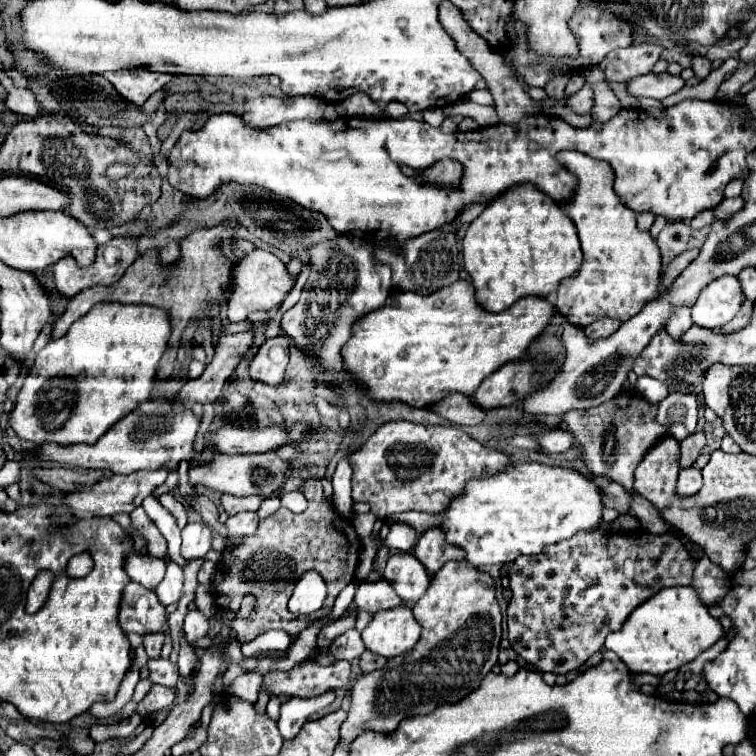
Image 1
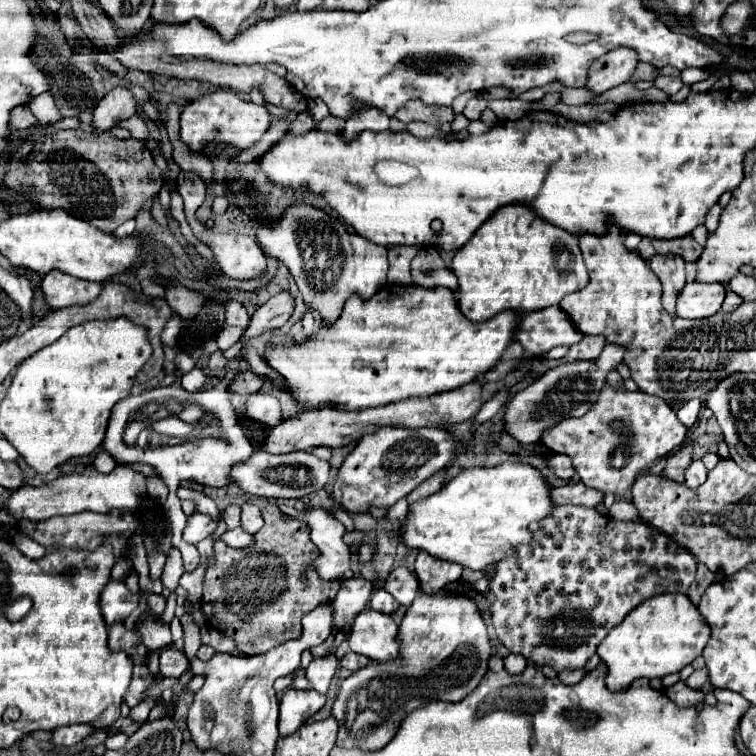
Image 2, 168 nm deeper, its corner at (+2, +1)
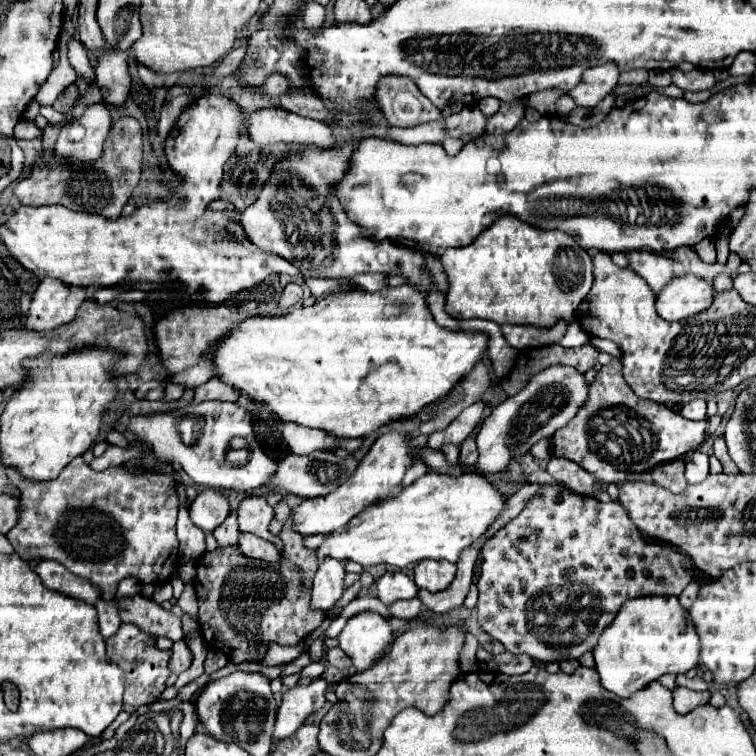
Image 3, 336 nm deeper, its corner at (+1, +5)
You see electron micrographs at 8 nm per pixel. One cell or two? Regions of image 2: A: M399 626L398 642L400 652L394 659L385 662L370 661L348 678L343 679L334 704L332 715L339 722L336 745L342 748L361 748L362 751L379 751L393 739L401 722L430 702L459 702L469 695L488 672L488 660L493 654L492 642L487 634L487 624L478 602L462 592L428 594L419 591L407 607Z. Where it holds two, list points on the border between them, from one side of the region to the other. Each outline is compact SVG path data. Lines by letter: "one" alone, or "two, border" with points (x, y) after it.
A: one

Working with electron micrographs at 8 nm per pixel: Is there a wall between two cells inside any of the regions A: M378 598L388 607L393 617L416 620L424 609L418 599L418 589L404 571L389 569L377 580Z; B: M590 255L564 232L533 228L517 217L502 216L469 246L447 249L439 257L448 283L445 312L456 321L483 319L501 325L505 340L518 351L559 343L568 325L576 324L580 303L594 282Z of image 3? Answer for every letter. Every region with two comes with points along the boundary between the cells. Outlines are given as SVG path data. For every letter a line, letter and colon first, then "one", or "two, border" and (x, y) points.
A: two, border (417, 597), (397, 599), (389, 607)
B: two, border (569, 324), (559, 320), (551, 327), (546, 328), (510, 323), (501, 325)

